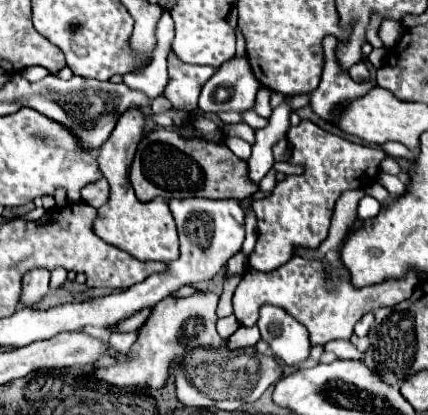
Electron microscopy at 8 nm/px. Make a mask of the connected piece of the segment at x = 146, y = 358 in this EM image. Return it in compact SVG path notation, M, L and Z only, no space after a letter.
M197 292L189 298L167 296L165 300L155 304L149 320L139 328L139 338L135 342L135 348L131 350L129 362L97 370L95 378L107 380L111 386L161 388L167 380L169 364L175 358L175 354L187 354L201 346L221 348L221 336L215 330L217 302L219 296L213 292Z

